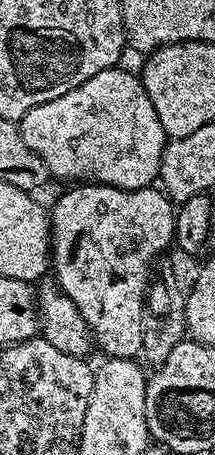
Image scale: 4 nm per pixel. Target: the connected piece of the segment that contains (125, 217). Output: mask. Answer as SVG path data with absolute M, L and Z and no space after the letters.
M77 184L61 194L49 214L51 227L51 270L58 284L75 300L83 320L93 333L96 349L111 358L136 359L141 353L145 288L149 284L149 265L160 250L173 242L174 203L160 188L144 186L142 190L120 190L104 184Z

